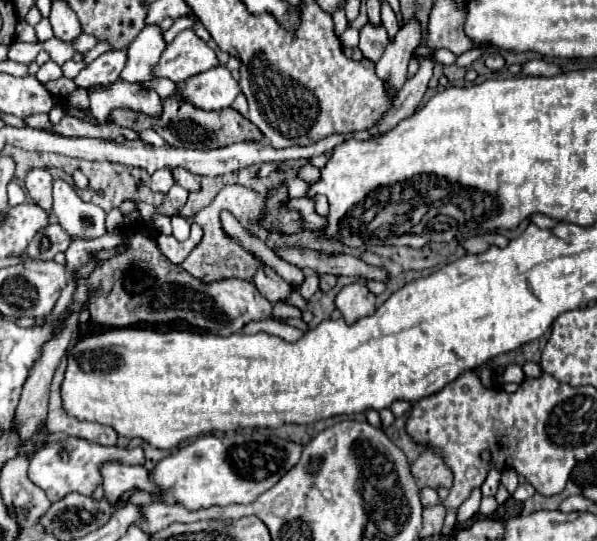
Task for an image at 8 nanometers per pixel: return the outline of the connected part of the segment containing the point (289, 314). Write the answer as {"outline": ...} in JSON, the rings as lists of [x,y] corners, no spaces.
{"outline":[[[277,302],[277,304],[273,304],[273,314],[271,314],[271,318],[277,318],[277,320],[301,318],[301,310],[299,310],[299,308],[293,308],[293,306],[289,306],[289,304]]]}

